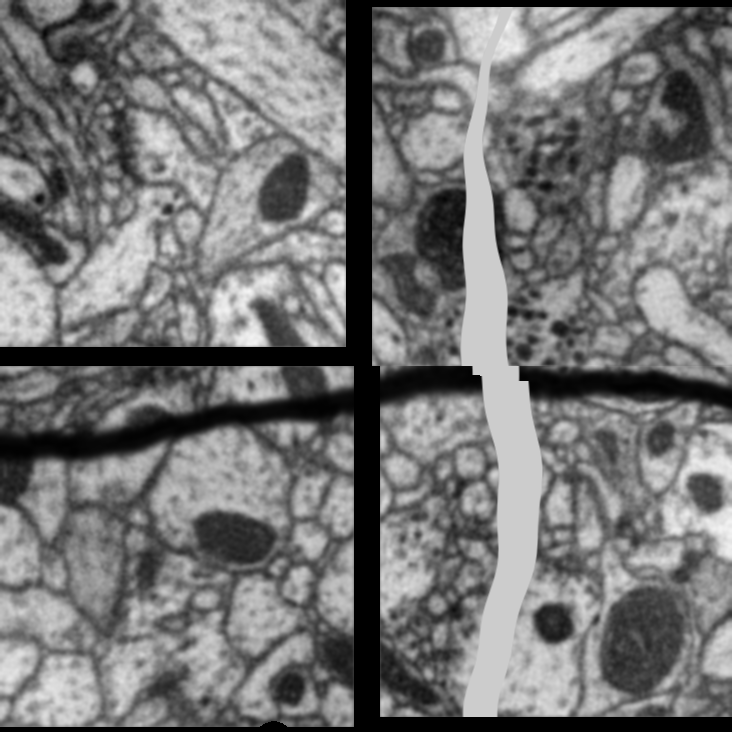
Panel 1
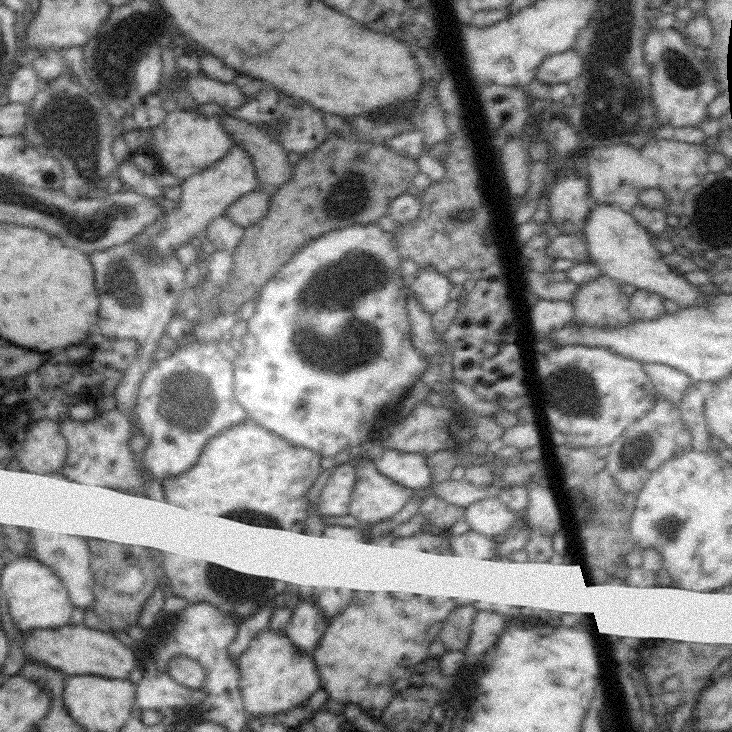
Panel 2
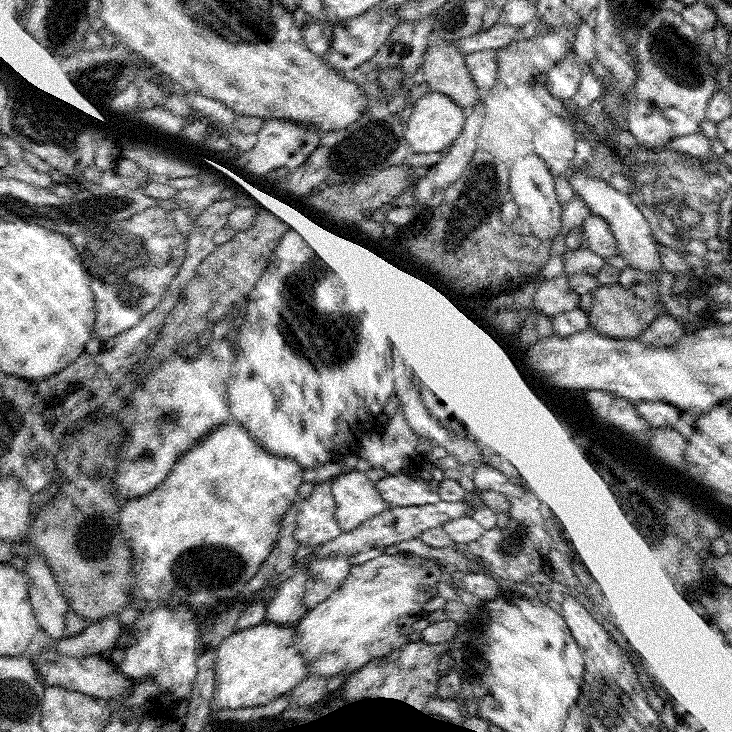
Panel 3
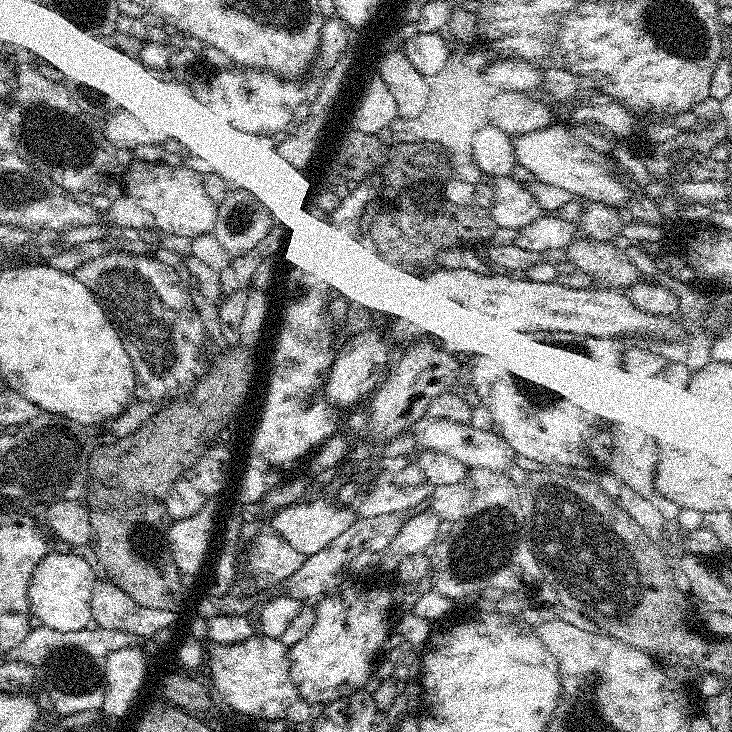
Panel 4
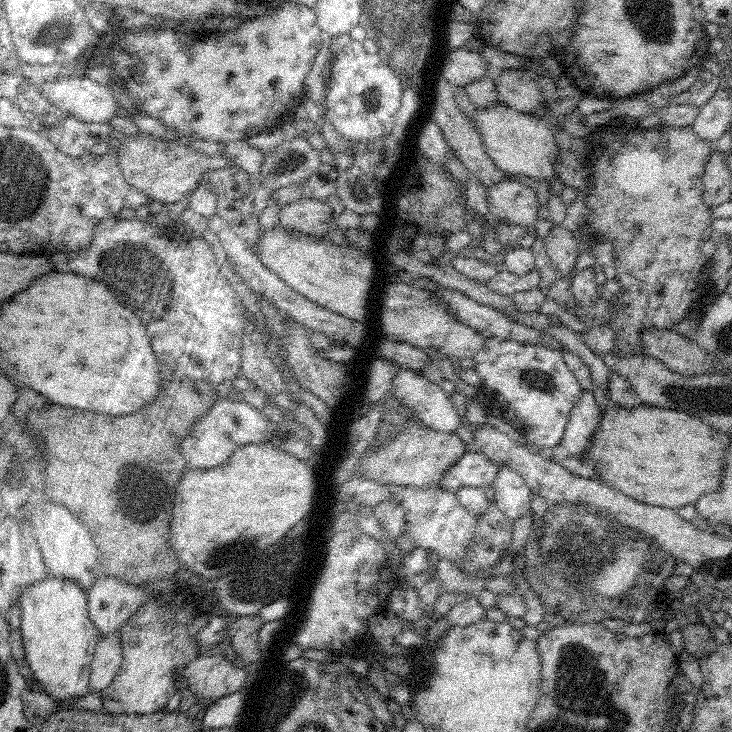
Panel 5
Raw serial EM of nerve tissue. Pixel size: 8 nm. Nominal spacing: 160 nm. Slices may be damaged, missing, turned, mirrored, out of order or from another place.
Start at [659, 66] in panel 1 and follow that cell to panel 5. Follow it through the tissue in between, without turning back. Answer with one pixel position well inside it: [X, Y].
[457, 67]

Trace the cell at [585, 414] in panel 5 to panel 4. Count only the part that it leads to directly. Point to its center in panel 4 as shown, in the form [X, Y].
[478, 449]

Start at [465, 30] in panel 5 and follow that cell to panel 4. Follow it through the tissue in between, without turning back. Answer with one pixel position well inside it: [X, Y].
[426, 53]

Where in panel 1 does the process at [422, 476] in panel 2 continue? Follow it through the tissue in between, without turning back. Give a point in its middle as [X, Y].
[346, 454]

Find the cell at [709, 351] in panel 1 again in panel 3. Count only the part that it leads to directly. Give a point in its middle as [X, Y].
[635, 240]

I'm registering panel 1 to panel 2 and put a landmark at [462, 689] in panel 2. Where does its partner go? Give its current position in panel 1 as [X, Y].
[445, 644]

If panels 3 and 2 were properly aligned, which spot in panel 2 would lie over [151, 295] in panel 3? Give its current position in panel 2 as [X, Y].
[159, 309]

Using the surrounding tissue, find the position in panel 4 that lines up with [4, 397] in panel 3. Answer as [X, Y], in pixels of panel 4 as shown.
[58, 423]

